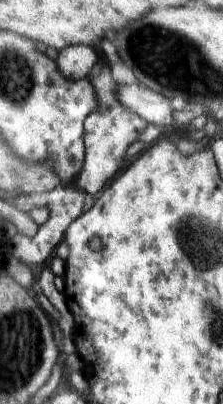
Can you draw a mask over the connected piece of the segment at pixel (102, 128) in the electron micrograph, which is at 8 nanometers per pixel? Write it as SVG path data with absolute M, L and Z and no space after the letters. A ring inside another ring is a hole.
M106 61L92 73L88 80L95 89L99 107L85 119L85 163L79 179L76 179L74 184L82 192L95 195L97 191L103 189L103 185L107 181L111 181L115 177L115 173L123 165L121 161L125 159L129 145L141 137L141 133L148 123L143 117L135 115L133 111L129 111L127 107L123 107L123 104L119 103L119 84L113 80Z

